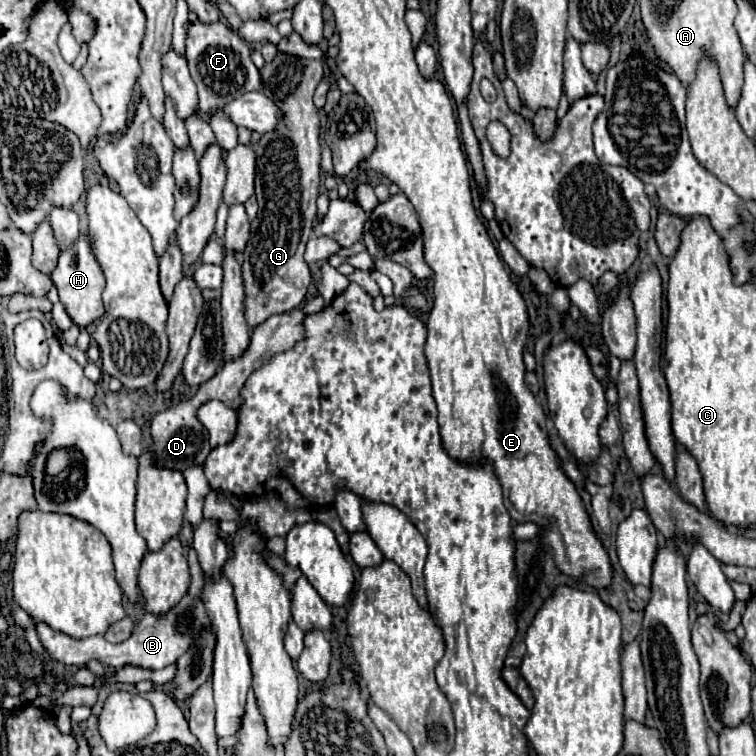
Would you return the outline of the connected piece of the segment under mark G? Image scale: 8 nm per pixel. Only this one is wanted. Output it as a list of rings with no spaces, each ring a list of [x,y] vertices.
[[[276,55],[272,63],[260,69],[262,75],[262,91],[268,95],[276,107],[280,109],[280,123],[272,131],[272,139],[276,141],[260,141],[256,149],[256,199],[258,199],[258,217],[252,221],[252,235],[248,241],[248,249],[244,251],[242,263],[242,279],[244,279],[244,317],[248,329],[252,331],[260,323],[264,323],[270,315],[290,311],[302,303],[310,287],[310,267],[304,261],[304,249],[314,229],[316,217],[316,199],[320,191],[320,119],[318,109],[312,103],[314,89],[324,75],[322,61],[310,61],[300,57],[280,57]]]

